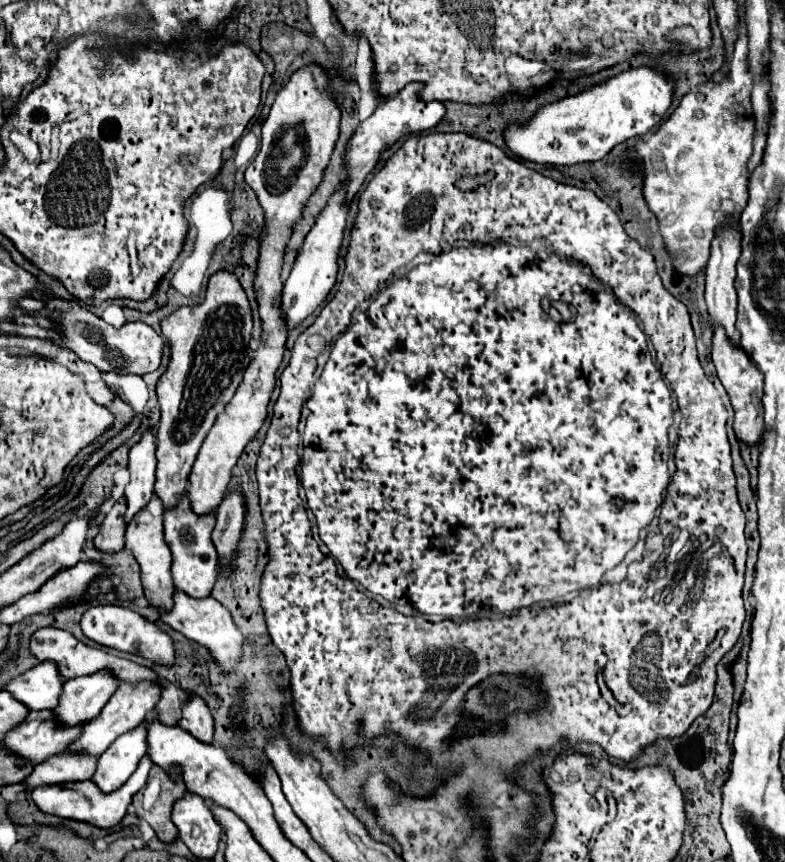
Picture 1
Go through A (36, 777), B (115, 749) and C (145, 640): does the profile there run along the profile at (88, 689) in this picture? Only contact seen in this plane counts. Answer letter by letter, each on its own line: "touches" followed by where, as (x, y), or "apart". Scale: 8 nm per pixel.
A: apart
B: apart
C: apart

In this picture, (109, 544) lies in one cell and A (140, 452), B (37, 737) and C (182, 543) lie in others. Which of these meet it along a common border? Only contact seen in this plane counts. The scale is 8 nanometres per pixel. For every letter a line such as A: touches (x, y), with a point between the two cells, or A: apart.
A: touches (125, 510)
B: apart
C: apart

